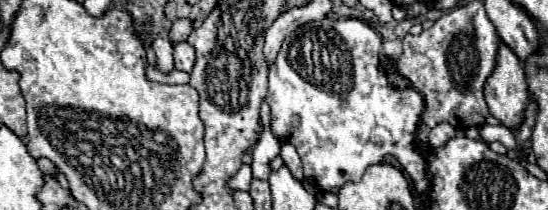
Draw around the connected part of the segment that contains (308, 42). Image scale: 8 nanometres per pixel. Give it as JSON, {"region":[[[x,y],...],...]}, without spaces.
{"region":[[[325,17],[287,35],[275,63],[269,67],[267,103],[271,107],[271,131],[279,141],[291,143],[297,149],[305,177],[311,179],[319,191],[339,193],[345,183],[359,181],[365,169],[381,163],[385,155],[393,155],[401,163],[413,179],[417,193],[423,193],[429,187],[427,163],[415,151],[415,131],[423,113],[423,97],[413,91],[413,87],[395,89],[389,85],[387,75],[379,65],[381,43],[381,35],[359,19],[335,21]]]}

